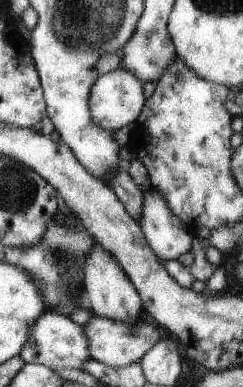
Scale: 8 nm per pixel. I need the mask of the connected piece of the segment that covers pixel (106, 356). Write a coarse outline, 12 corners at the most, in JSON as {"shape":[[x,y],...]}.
{"shape":[[144,309],[131,322],[92,315],[81,326],[90,358],[139,363],[161,328]]}

